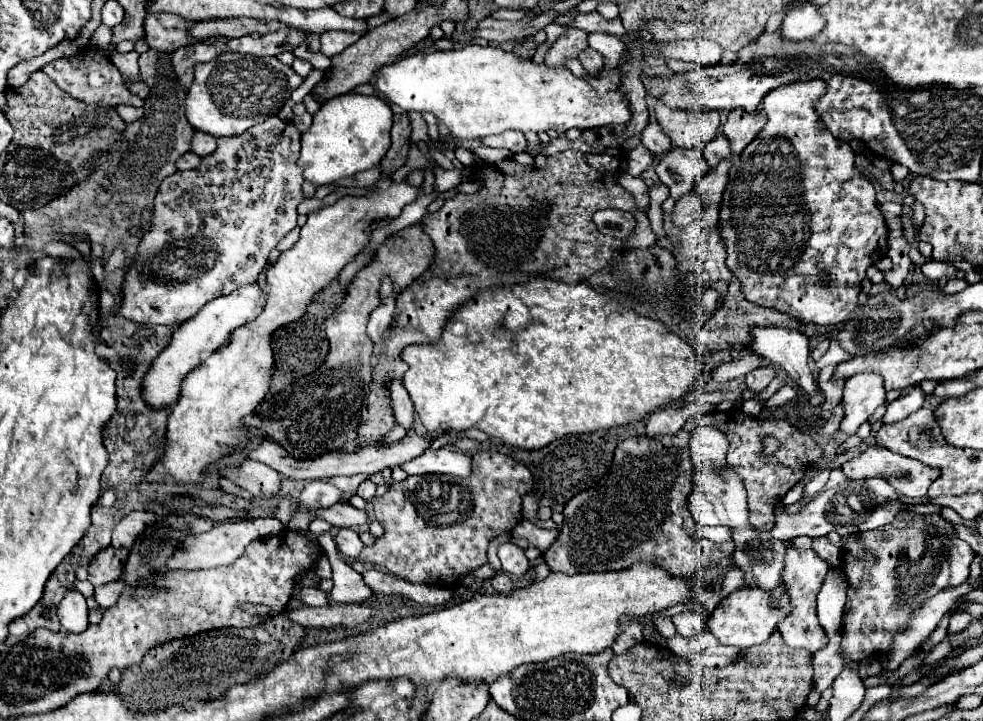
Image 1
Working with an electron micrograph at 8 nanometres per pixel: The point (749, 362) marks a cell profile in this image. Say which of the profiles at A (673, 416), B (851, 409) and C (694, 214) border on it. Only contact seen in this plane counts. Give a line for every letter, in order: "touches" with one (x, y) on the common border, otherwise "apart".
A: apart
B: apart
C: apart

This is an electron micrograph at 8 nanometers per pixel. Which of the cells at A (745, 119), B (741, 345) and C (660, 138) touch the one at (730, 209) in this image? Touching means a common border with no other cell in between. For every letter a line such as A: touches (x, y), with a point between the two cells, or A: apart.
A: touches (756, 135)
B: touches (757, 304)
C: apart

